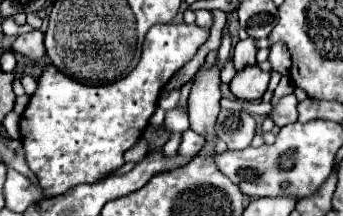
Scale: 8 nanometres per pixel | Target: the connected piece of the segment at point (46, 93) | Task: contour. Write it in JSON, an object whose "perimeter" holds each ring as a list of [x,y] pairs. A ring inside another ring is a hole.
{"perimeter":[[[158,24],[152,26],[146,34],[142,58],[138,66],[120,82],[106,86],[84,86],[64,74],[60,74],[52,64],[42,70],[38,80],[38,90],[32,94],[28,108],[20,118],[20,134],[24,144],[24,154],[30,170],[36,174],[42,190],[52,198],[76,184],[92,184],[102,176],[124,164],[122,154],[134,146],[144,128],[148,126],[150,116],[156,110],[158,94],[166,86],[166,82],[188,62],[194,58],[198,48],[208,40],[210,30],[200,28],[196,24]]]}

